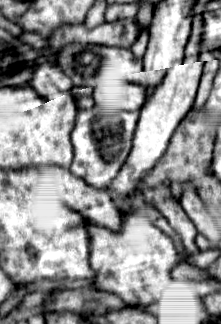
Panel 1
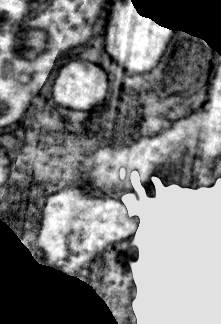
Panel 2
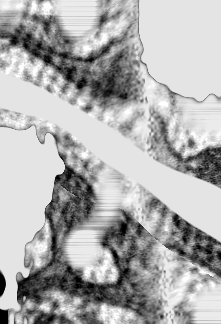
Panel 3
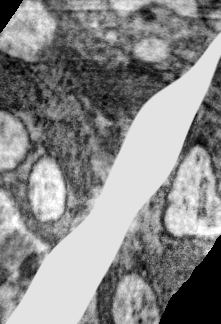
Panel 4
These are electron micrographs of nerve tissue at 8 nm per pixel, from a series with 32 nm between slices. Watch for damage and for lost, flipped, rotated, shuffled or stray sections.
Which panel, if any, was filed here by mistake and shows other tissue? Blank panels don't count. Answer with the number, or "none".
1

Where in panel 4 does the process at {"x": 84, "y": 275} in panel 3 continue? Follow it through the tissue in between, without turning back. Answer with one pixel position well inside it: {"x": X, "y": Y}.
{"x": 47, "y": 191}

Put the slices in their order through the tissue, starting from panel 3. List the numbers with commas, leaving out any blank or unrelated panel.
3, 2, 4

